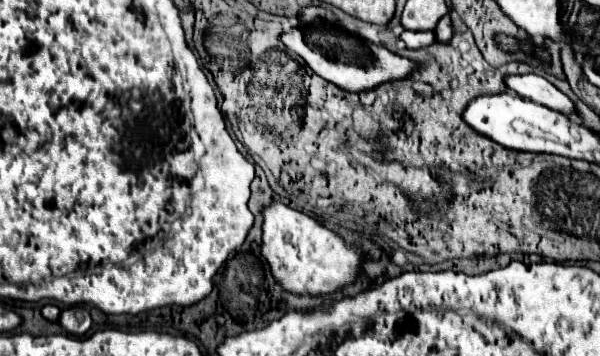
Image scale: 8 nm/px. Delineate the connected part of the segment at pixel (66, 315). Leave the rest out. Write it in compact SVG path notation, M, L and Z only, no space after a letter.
M68 307L68 309L64 309L60 313L58 323L70 335L84 335L90 329L92 319L90 319L90 313L84 307Z

